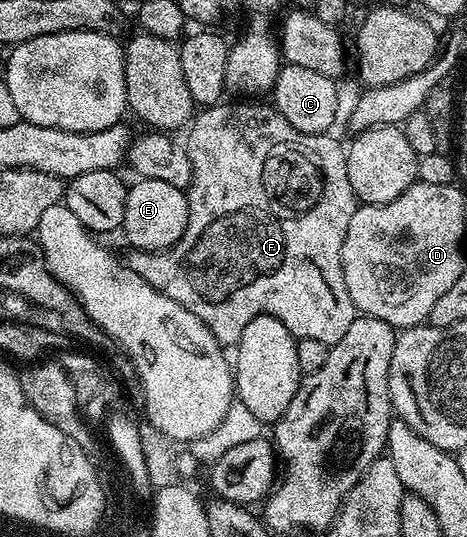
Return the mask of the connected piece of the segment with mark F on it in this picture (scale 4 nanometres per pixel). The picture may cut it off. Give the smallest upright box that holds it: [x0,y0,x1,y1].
[126,102,358,346]

